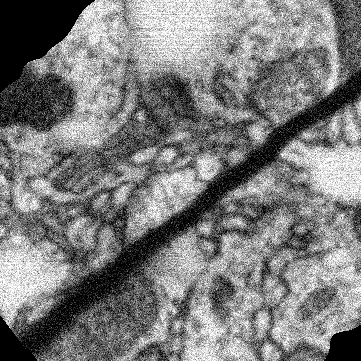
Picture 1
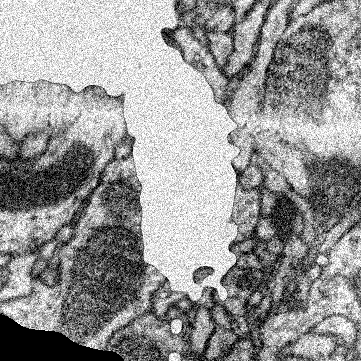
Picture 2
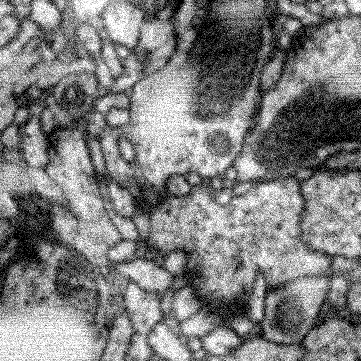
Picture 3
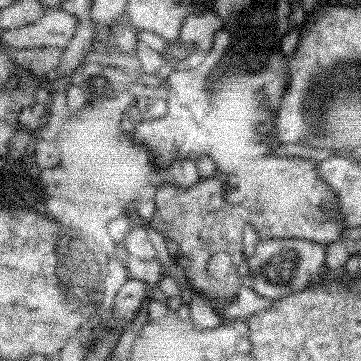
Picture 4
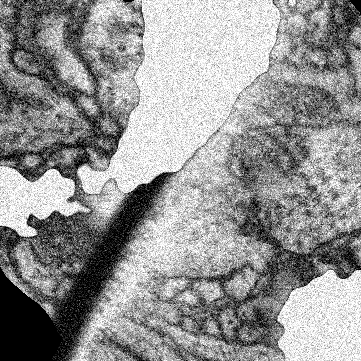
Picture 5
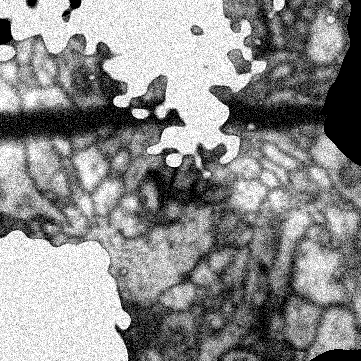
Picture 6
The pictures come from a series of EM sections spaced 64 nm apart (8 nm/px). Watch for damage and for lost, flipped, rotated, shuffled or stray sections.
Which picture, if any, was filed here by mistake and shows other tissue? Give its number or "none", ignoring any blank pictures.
none

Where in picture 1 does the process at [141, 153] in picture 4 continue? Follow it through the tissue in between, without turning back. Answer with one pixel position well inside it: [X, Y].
[208, 166]

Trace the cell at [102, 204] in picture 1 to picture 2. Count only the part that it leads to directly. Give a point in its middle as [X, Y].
[249, 260]

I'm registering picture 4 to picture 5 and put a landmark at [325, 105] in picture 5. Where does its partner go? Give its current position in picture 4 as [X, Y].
[83, 338]

